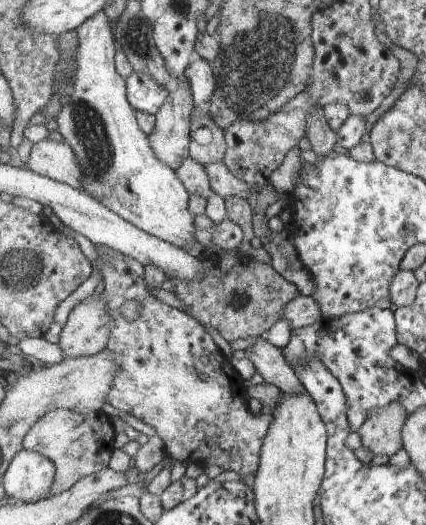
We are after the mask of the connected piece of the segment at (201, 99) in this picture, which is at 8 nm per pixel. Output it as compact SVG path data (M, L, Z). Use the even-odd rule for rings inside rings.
M195 56L189 68L186 70L195 106L207 104L215 94L215 77L211 70L211 62L201 56Z

